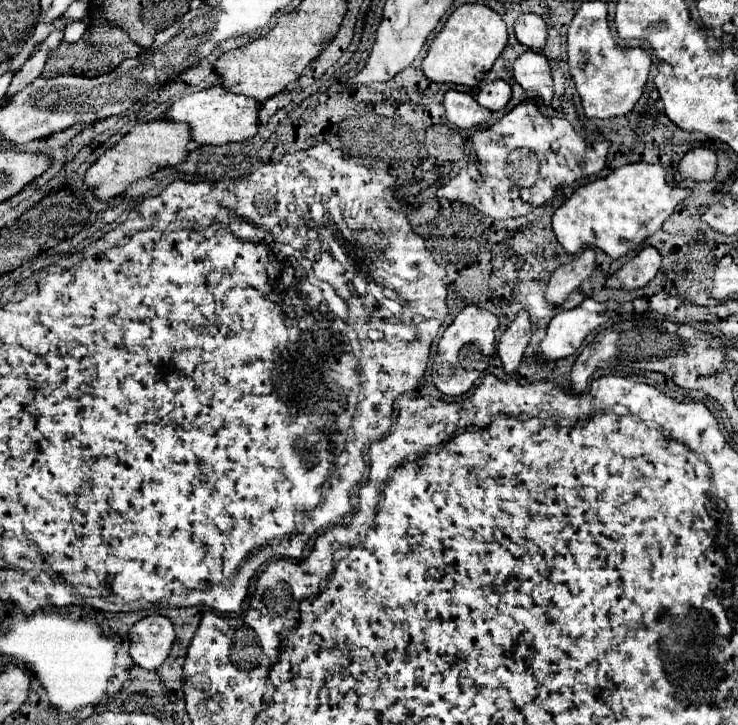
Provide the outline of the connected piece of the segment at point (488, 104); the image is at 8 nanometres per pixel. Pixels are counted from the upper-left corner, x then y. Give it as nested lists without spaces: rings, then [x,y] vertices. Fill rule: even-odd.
[[[494,80],[494,82],[480,88],[476,100],[480,106],[484,106],[488,110],[502,110],[508,104],[510,94],[512,94],[512,88],[508,82]]]

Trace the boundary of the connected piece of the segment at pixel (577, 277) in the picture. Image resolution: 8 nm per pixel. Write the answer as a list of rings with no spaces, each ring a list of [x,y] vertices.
[[[586,248],[582,254],[578,254],[572,262],[560,266],[554,270],[546,298],[552,304],[562,304],[572,290],[576,290],[594,270],[594,250]]]

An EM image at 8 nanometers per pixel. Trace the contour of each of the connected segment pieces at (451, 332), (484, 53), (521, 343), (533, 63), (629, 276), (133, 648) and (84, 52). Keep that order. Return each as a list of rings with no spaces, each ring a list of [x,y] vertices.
[[[474,304],[466,306],[454,322],[446,328],[438,342],[438,352],[432,362],[432,378],[434,386],[446,396],[460,396],[466,394],[472,384],[480,378],[480,374],[488,368],[490,358],[496,354],[496,340],[494,330],[498,328],[498,318],[484,308]]]
[[[482,4],[458,6],[432,40],[428,54],[422,60],[422,72],[430,82],[452,82],[474,88],[502,54],[506,40],[506,24],[494,10]]]
[[[522,310],[498,340],[498,356],[502,358],[506,374],[512,374],[518,368],[522,354],[528,346],[528,340],[530,340],[530,314]]]
[[[528,50],[514,62],[514,80],[526,90],[534,92],[544,104],[550,104],[554,90],[552,90],[552,74],[548,60],[544,54]]]
[[[652,246],[642,248],[634,258],[630,258],[622,268],[618,268],[608,280],[608,288],[636,290],[646,286],[660,268],[660,252]]]
[[[150,614],[130,628],[130,656],[144,670],[156,670],[168,658],[174,624],[162,614]]]
[[[96,24],[90,26],[86,30],[86,34],[76,42],[76,44],[68,44],[68,42],[60,42],[58,48],[54,52],[50,52],[48,60],[46,60],[46,68],[42,72],[44,78],[54,78],[54,76],[102,76],[112,72],[122,60],[126,58],[134,58],[140,54],[140,46],[134,44],[128,34],[124,30],[120,30],[116,24]]]

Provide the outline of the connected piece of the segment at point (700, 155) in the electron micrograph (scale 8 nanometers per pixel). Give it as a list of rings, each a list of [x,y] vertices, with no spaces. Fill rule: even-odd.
[[[696,146],[684,154],[684,158],[678,164],[678,170],[682,178],[708,182],[714,178],[716,172],[716,154],[706,146]]]

